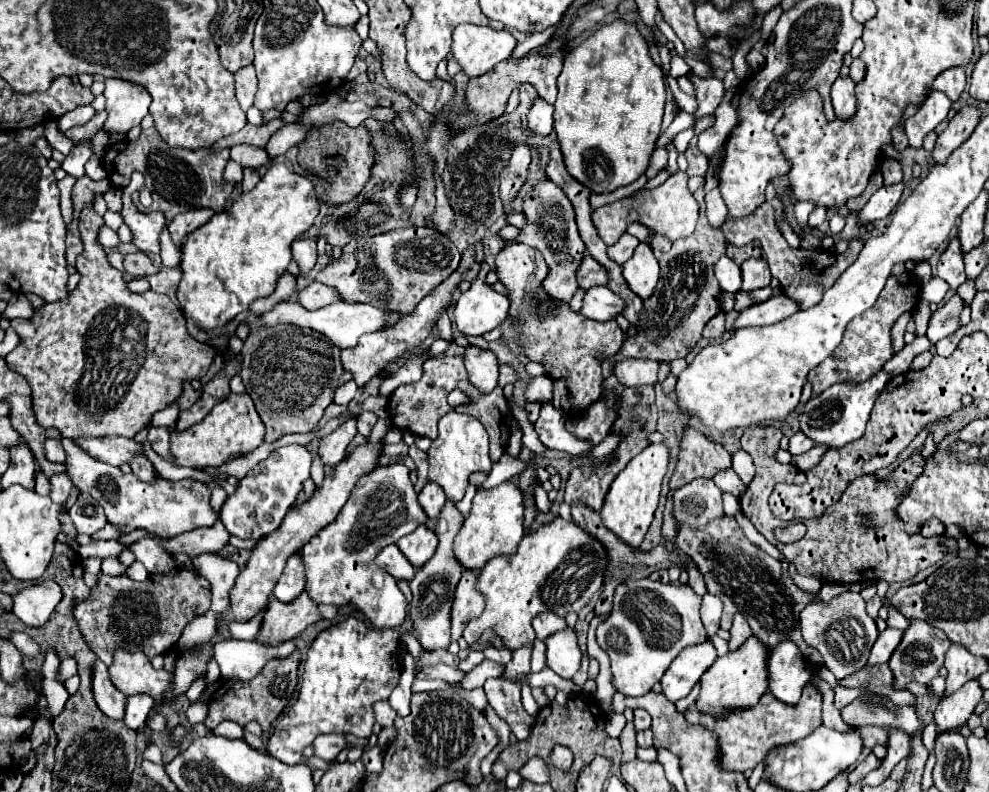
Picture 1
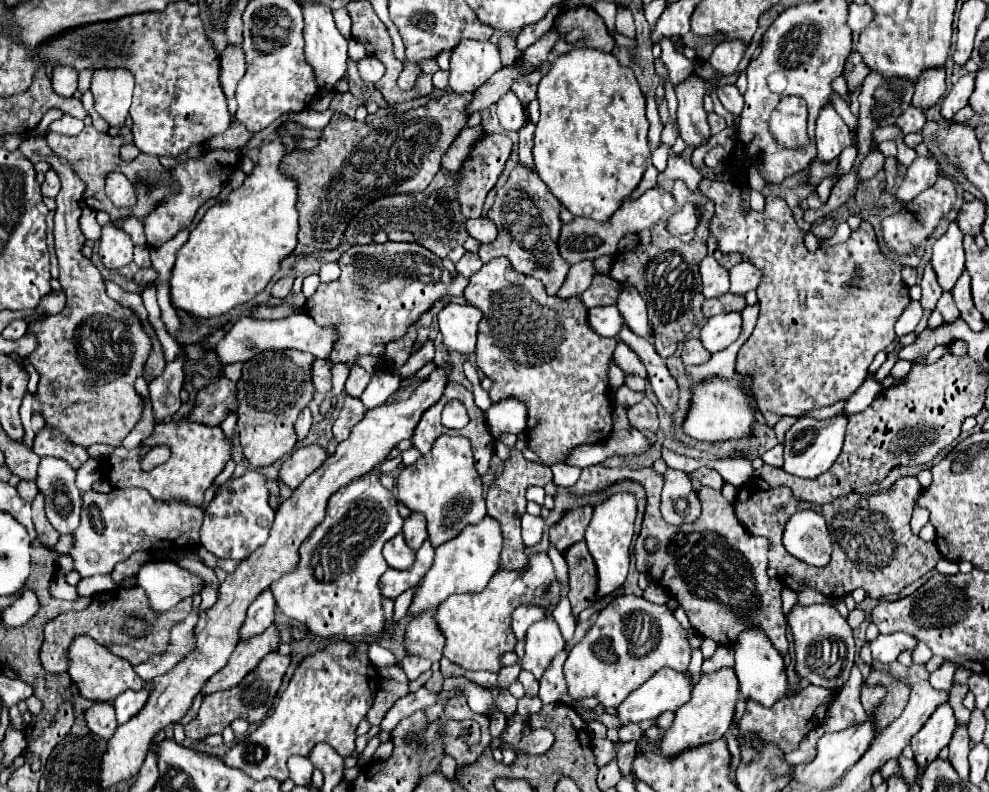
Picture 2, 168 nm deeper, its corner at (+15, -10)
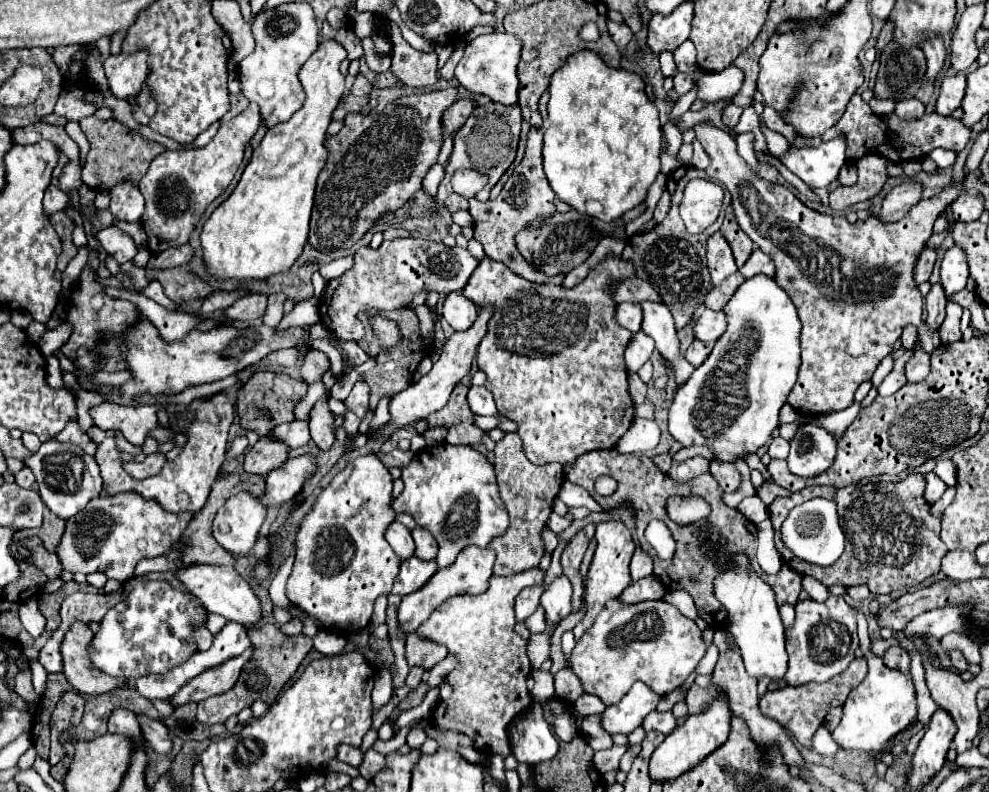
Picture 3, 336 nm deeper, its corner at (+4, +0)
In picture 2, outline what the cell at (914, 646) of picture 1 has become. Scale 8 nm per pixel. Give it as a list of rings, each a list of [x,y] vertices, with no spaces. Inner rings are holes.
[[[918,643],[918,647],[916,647],[914,653],[912,653],[914,665],[924,665],[924,663],[930,661],[930,657],[932,657],[932,651],[930,651],[924,643]]]

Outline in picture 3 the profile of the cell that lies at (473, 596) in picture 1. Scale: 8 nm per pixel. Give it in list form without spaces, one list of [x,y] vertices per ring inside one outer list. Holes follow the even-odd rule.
[[[413,631],[407,637],[407,661],[409,665],[423,665],[425,669],[431,669],[433,665],[437,665],[441,659],[445,659],[447,649],[441,643],[423,639],[421,635],[417,635],[417,631]]]

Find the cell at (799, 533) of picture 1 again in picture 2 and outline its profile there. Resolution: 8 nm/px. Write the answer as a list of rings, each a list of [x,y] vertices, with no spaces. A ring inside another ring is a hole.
[[[592,465],[582,469],[576,485],[570,487],[570,495],[582,497],[596,491],[604,491],[612,483],[622,479],[638,481],[646,491],[646,513],[640,535],[634,545],[636,553],[636,569],[640,573],[648,573],[652,583],[668,591],[686,611],[690,625],[702,635],[718,645],[732,645],[736,635],[748,627],[762,627],[770,637],[772,645],[786,655],[786,619],[782,613],[780,579],[770,579],[766,575],[766,553],[770,542],[764,537],[752,537],[748,529],[736,519],[734,503],[724,499],[724,495],[710,487],[698,489],[698,499],[702,503],[702,515],[698,521],[682,527],[668,525],[658,511],[658,497],[662,491],[662,475],[652,467],[646,469],[610,469],[604,465]],[[648,535],[658,539],[656,555],[648,555],[642,545]]]

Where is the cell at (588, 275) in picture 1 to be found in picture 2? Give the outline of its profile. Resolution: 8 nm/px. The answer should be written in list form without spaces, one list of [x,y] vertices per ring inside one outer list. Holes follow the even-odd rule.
[[[596,275],[592,279],[592,285],[588,287],[588,291],[580,295],[580,299],[588,309],[602,307],[602,305],[616,305],[620,291],[622,285],[614,281],[610,275]]]

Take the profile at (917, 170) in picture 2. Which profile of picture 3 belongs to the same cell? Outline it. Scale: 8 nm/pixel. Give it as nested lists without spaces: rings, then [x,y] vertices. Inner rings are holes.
[[[903,181],[901,185],[893,187],[885,199],[883,199],[883,207],[879,211],[881,221],[899,221],[907,215],[907,211],[921,201],[921,191],[923,185],[919,181]]]

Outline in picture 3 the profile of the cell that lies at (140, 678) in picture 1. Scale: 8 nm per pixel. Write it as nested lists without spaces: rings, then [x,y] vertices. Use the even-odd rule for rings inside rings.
[[[87,623],[71,625],[71,629],[65,633],[65,639],[61,643],[63,673],[79,693],[101,695],[101,693],[109,693],[117,687],[123,687],[127,679],[111,677],[111,675],[95,669],[95,665],[89,659],[89,649],[87,649],[89,643],[93,641],[93,637],[95,637],[95,633],[89,629]]]

